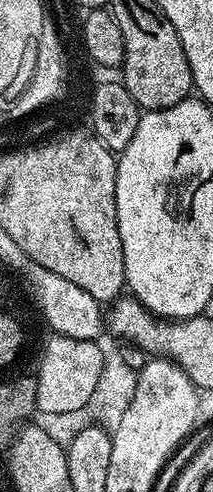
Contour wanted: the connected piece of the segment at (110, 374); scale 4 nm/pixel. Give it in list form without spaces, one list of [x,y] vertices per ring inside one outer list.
[[[103,339],[98,342],[101,349],[102,357],[104,357],[104,365],[95,385],[95,389],[91,394],[89,401],[74,411],[68,413],[41,412],[34,414],[33,424],[48,434],[57,445],[68,449],[75,437],[83,431],[93,426],[104,427],[108,431],[112,431],[119,425],[119,421],[123,419],[128,405],[134,397],[134,387],[137,384],[136,372],[132,371],[121,361],[120,344],[111,339]]]

